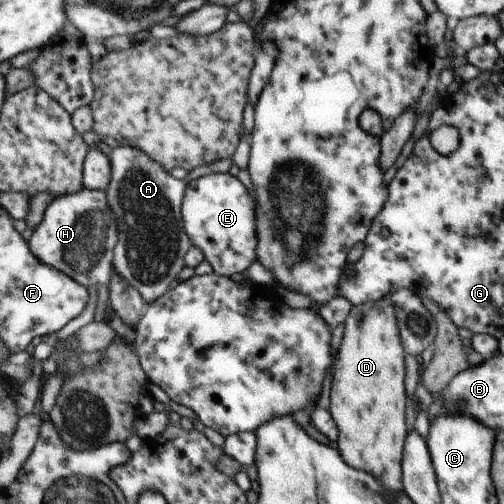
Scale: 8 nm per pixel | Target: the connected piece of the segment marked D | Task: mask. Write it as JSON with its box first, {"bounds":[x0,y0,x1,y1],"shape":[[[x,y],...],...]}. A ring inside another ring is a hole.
{"bounds":[330,298,408,494],"shape":[[[387,298],[352,306],[346,318],[346,332],[338,350],[330,392],[330,414],[340,430],[340,456],[348,466],[380,480],[388,494],[404,493],[400,462],[408,433],[404,418],[406,352],[398,332],[395,308]]]}

